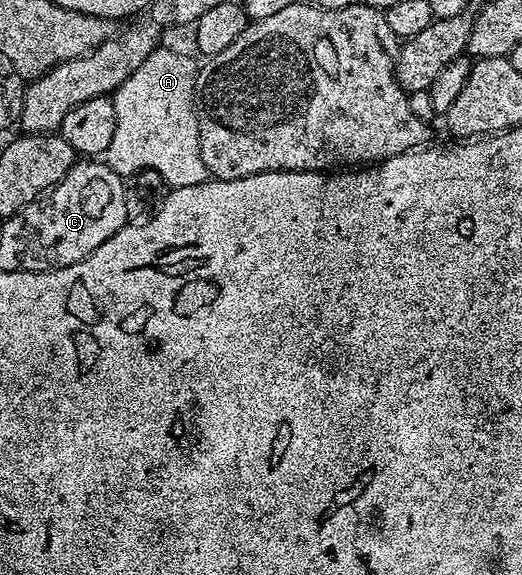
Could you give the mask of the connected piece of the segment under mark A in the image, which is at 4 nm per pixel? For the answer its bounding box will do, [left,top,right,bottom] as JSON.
[103,46,209,189]

